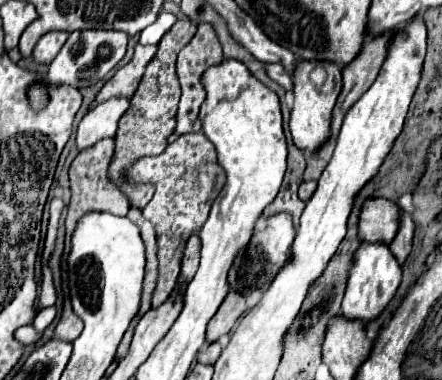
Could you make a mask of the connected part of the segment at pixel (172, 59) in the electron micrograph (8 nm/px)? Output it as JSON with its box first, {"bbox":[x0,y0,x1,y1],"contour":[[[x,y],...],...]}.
{"bbox":[110,19,198,209],"contour":[[[178,19],[170,27],[170,31],[158,43],[158,53],[146,67],[146,75],[130,99],[130,109],[120,119],[118,133],[116,133],[116,153],[110,163],[110,177],[128,195],[132,207],[144,209],[152,199],[154,189],[152,189],[152,183],[128,183],[124,179],[124,171],[132,167],[136,159],[146,155],[160,155],[166,149],[168,137],[176,129],[176,109],[180,101],[180,83],[176,77],[176,55],[194,37],[196,27],[198,25],[190,19]]]}

